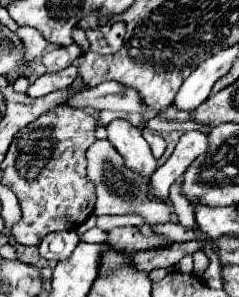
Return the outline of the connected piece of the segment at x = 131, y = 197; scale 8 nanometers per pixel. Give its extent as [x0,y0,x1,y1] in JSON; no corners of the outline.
[86,139,172,225]

